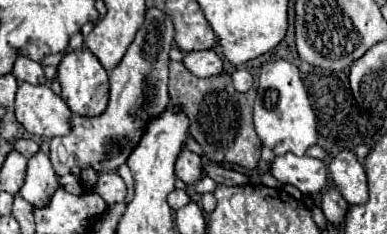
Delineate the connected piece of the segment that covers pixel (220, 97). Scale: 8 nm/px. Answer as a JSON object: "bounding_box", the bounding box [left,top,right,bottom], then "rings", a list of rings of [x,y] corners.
{"bounding_box":[169,63,261,169],"rings":[[[169,63],[169,95],[175,111],[189,117],[189,133],[203,147],[203,157],[209,163],[235,163],[245,169],[255,169],[259,163],[261,141],[253,129],[253,101],[257,91],[237,93],[231,85],[231,75],[221,73],[209,79],[191,75],[183,63]]]}

